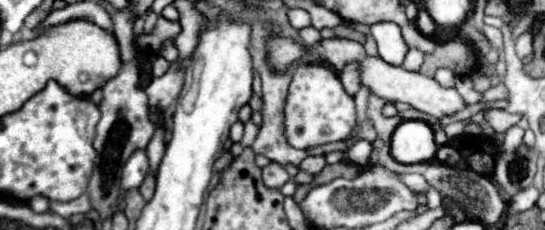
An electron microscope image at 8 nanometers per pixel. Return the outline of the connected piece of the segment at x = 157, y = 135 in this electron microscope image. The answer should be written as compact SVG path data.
M156 128L152 140L150 140L148 148L146 148L146 154L148 154L148 160L150 160L150 172L154 176L156 176L156 170L160 166L160 162L162 162L164 148L166 148L166 144L164 144L164 128Z

